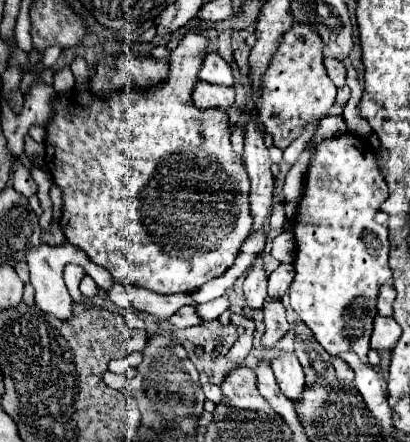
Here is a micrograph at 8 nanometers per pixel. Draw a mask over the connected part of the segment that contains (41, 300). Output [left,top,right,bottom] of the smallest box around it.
[27,245,93,319]

